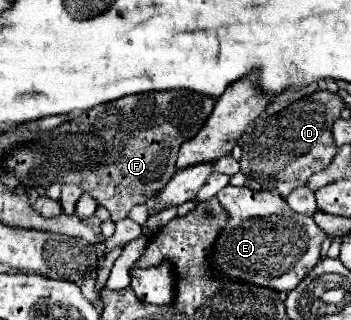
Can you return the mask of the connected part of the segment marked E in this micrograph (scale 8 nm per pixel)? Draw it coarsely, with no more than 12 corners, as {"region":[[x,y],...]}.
{"region":[[226,186],[220,276],[294,290],[326,234],[276,190]]}

